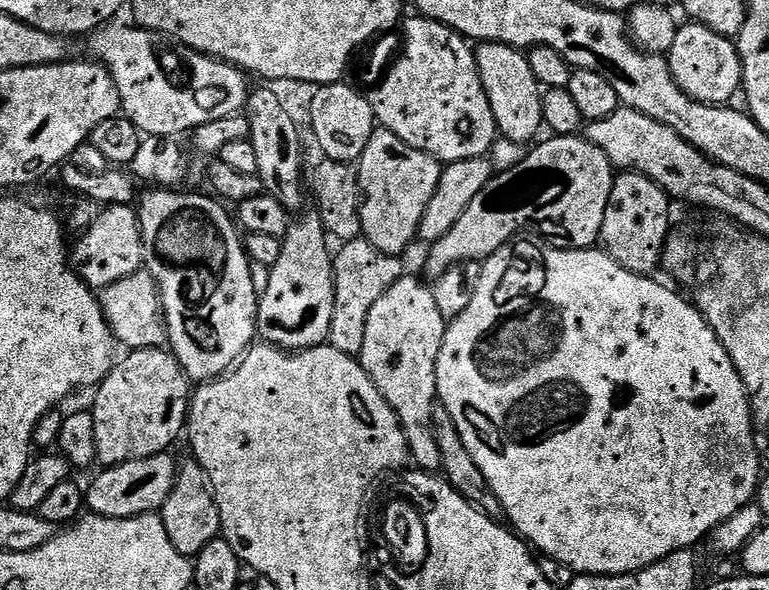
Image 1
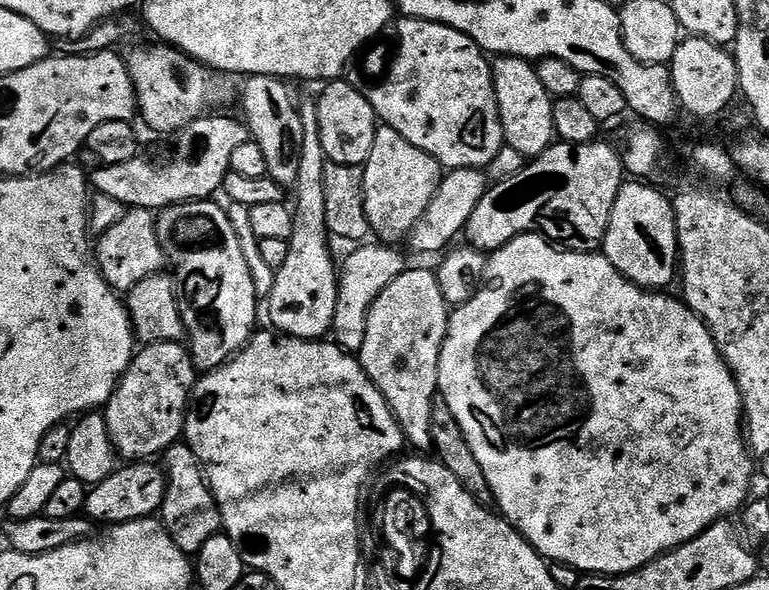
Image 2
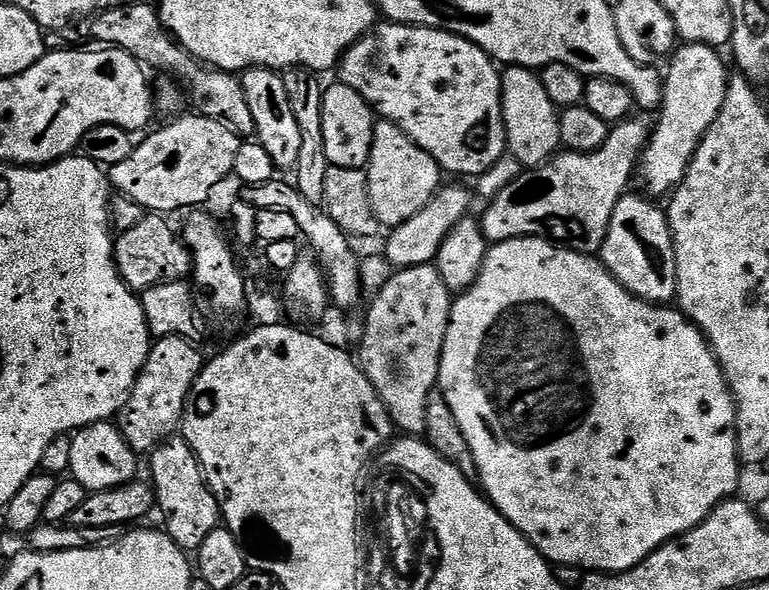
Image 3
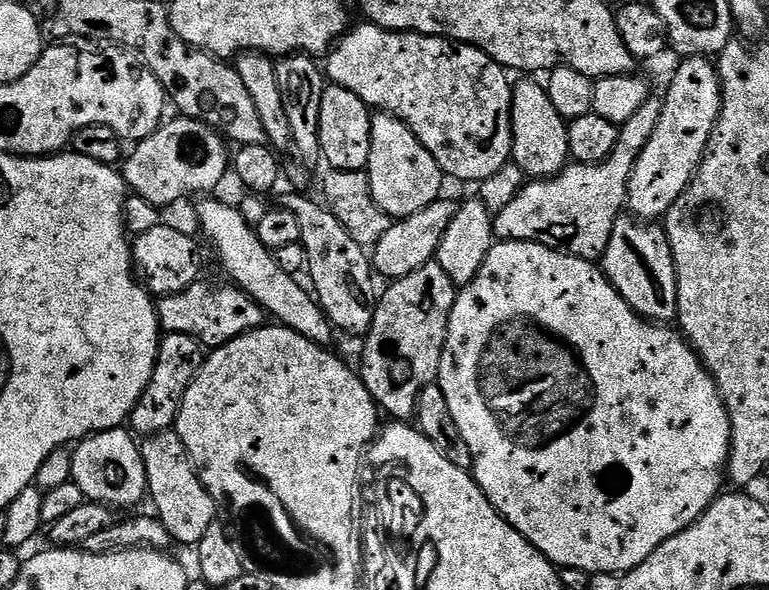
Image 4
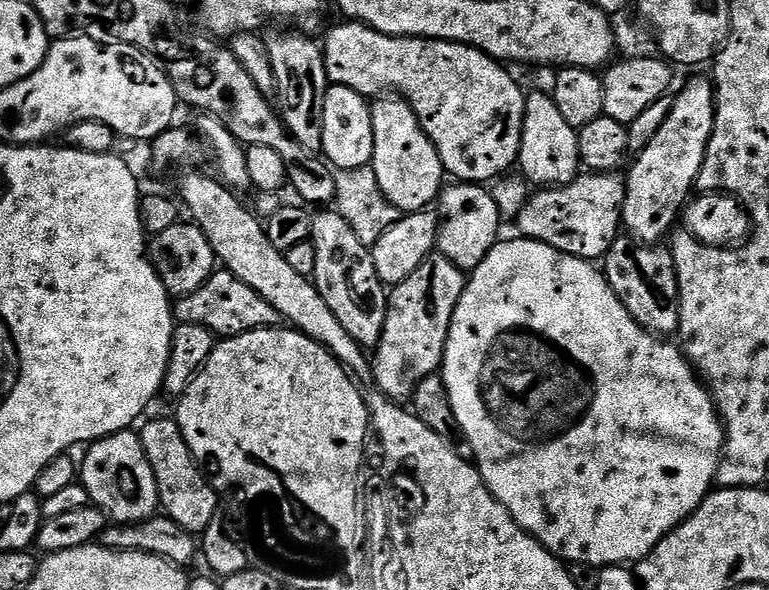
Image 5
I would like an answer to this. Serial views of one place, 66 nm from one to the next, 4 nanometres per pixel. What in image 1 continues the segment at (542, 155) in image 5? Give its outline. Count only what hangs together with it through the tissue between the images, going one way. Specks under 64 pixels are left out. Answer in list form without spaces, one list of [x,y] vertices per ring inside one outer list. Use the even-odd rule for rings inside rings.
[[[481,43],[475,53],[482,86],[486,90],[490,110],[494,110],[497,133],[512,142],[531,145],[544,128],[544,98],[542,86],[534,78],[534,70],[530,70],[527,55],[509,44],[485,43]]]

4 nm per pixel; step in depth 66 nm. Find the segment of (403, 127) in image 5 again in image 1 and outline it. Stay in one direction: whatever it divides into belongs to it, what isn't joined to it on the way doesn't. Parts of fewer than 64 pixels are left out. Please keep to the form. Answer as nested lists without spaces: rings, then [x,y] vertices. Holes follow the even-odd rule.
[[[377,127],[358,161],[363,239],[388,256],[404,254],[412,239],[417,239],[422,214],[426,214],[426,206],[430,206],[430,198],[434,198],[438,190],[441,171],[441,161],[422,150],[411,148],[392,132]]]

